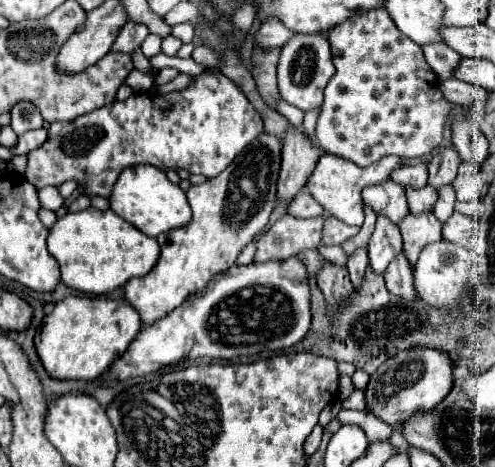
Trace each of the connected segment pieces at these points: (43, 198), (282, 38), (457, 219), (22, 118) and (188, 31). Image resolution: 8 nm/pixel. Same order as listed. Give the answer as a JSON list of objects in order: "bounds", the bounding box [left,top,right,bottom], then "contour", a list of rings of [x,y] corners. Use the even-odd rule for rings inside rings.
[{"bounds":[39,187,63,211],"contour":[[[43,187],[39,191],[39,203],[43,209],[49,209],[49,211],[57,211],[61,205],[63,205],[63,197],[59,195],[57,187]]]},{"bounds":[255,19,295,47],"contour":[[[267,19],[267,23],[263,23],[259,33],[255,35],[255,43],[259,43],[261,47],[281,47],[283,43],[287,43],[287,39],[291,39],[291,35],[295,35],[295,31],[283,27],[279,19]]]},{"bounds":[443,213,475,243],"contour":[[[453,213],[447,223],[443,225],[443,239],[453,241],[453,243],[465,243],[471,239],[475,229],[475,219],[473,217],[465,217],[459,213]]]},{"bounds":[11,103,43,135],"contour":[[[17,103],[11,109],[11,127],[17,135],[23,135],[31,129],[39,129],[43,127],[43,119],[39,115],[39,111],[31,105],[31,103]]]},{"bounds":[173,23,193,43],"contour":[[[179,23],[173,27],[173,35],[179,37],[183,43],[191,43],[193,39],[193,25],[191,23]]]}]

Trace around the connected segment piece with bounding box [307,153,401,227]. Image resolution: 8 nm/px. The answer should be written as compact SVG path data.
M325 153L319 159L315 171L311 173L311 179L307 181L307 189L325 207L325 211L329 215L341 219L347 225L361 227L361 223L363 223L363 207L365 207L363 197L361 197L363 187L371 187L375 183L383 183L383 179L391 177L391 171L395 171L395 167L401 167L401 159L397 155L389 155L389 157L381 159L379 163L373 163L371 167L363 169L363 167L357 167L355 163L351 163L347 159L341 159L341 157Z

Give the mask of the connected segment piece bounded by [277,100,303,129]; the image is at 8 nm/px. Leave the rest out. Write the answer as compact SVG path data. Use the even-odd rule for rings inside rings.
M283 100L277 105L277 111L283 113L289 119L289 123L295 125L297 129L303 125L303 111L301 109L297 109L297 107L293 107L293 105L289 105L289 103Z

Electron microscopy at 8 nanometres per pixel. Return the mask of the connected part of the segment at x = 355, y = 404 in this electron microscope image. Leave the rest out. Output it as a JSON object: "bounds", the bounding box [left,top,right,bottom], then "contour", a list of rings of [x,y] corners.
{"bounds":[343,389,367,411],"contour":[[[355,389],[349,397],[345,397],[345,399],[343,399],[343,409],[361,409],[361,411],[367,411],[363,391]]]}

